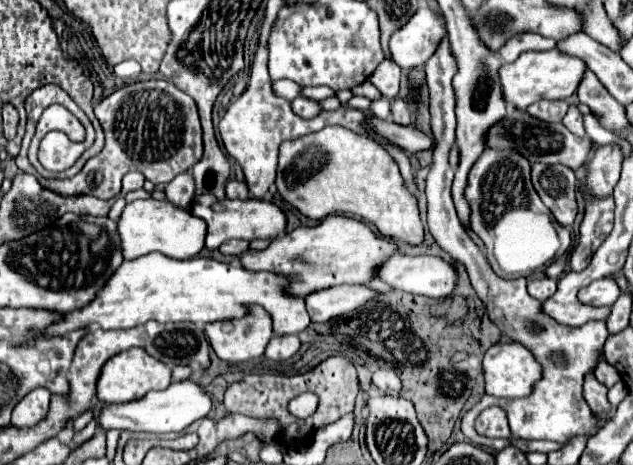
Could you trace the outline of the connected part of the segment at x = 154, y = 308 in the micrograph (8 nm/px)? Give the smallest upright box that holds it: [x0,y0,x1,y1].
[38,254,310,336]

